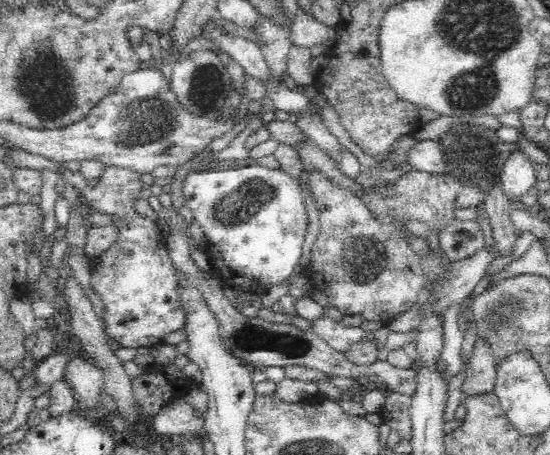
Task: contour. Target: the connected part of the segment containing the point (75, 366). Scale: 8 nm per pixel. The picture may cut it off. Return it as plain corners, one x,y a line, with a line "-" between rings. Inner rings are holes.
80,353
65,371
65,376
75,386
75,397
81,411
92,410
101,402
99,391
104,385
104,373
95,365
83,361

